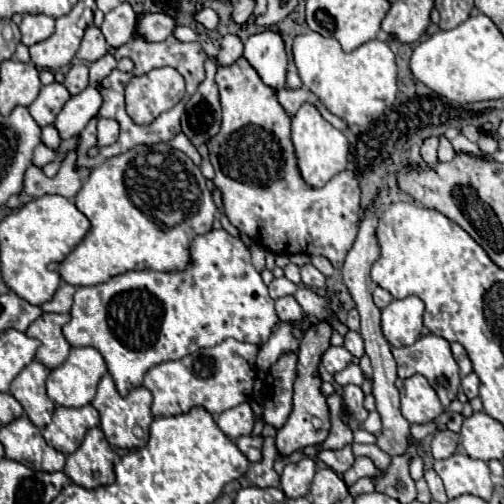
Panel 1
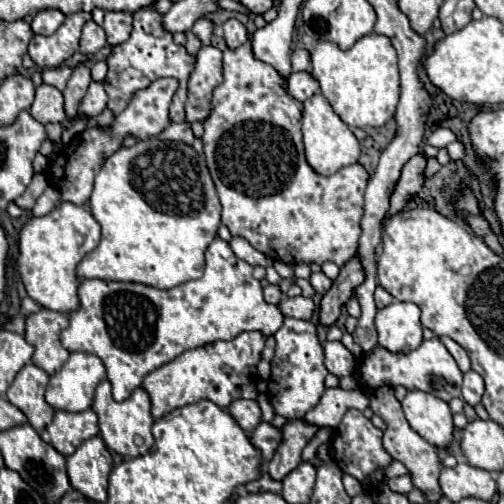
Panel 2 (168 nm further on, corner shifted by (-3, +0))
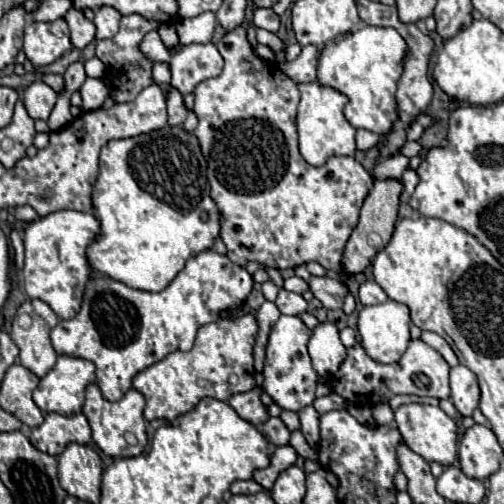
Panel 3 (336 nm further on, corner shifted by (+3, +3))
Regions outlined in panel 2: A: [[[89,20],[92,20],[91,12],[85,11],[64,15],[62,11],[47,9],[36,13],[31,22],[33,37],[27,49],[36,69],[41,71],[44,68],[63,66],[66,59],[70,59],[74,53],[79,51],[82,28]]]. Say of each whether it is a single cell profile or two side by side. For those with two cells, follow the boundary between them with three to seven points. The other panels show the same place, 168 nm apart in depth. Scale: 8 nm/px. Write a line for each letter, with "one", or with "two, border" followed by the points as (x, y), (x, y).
A: two, border (67, 16), (51, 34), (35, 34), (33, 36)

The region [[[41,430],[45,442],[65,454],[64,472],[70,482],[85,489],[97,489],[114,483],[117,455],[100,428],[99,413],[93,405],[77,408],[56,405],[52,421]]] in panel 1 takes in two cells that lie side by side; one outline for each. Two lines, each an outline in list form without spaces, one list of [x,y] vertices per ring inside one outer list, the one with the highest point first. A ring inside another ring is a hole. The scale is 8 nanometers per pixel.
[[[56,405],[52,421],[41,430],[50,447],[69,456],[80,447],[89,429],[97,426],[100,426],[100,418],[93,405],[77,408]]]
[[[100,426],[89,429],[76,451],[66,456],[64,472],[70,482],[85,489],[112,485],[117,455]]]

